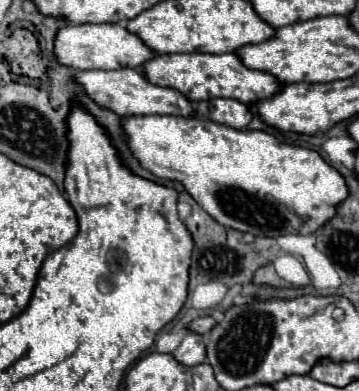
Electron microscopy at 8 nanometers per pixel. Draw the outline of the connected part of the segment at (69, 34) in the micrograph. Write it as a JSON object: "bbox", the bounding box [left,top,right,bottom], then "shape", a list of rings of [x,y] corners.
{"bbox":[54,23,156,69],"shape":[[[116,23],[68,25],[60,29],[60,33],[56,35],[54,51],[62,65],[74,69],[124,69],[124,67],[140,69],[146,65],[146,61],[156,57],[156,53],[148,49],[136,33],[130,33],[126,27]]]}

